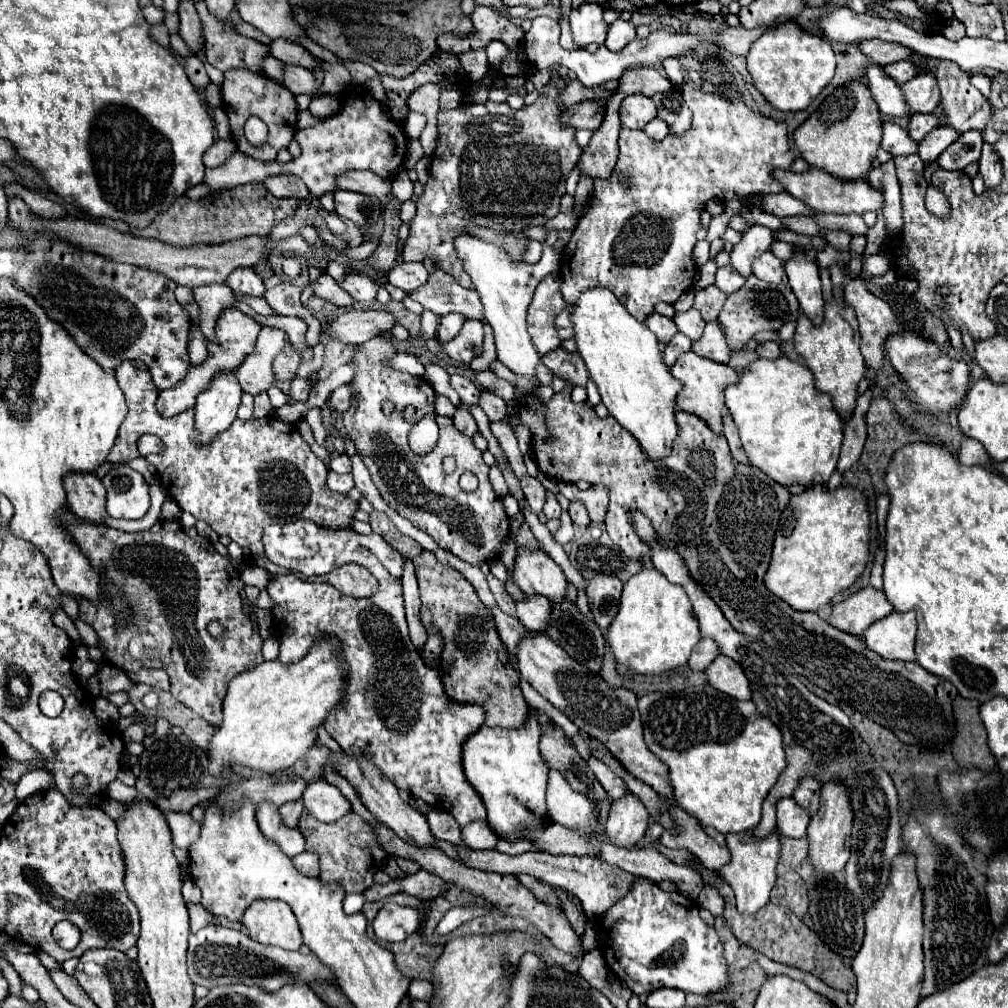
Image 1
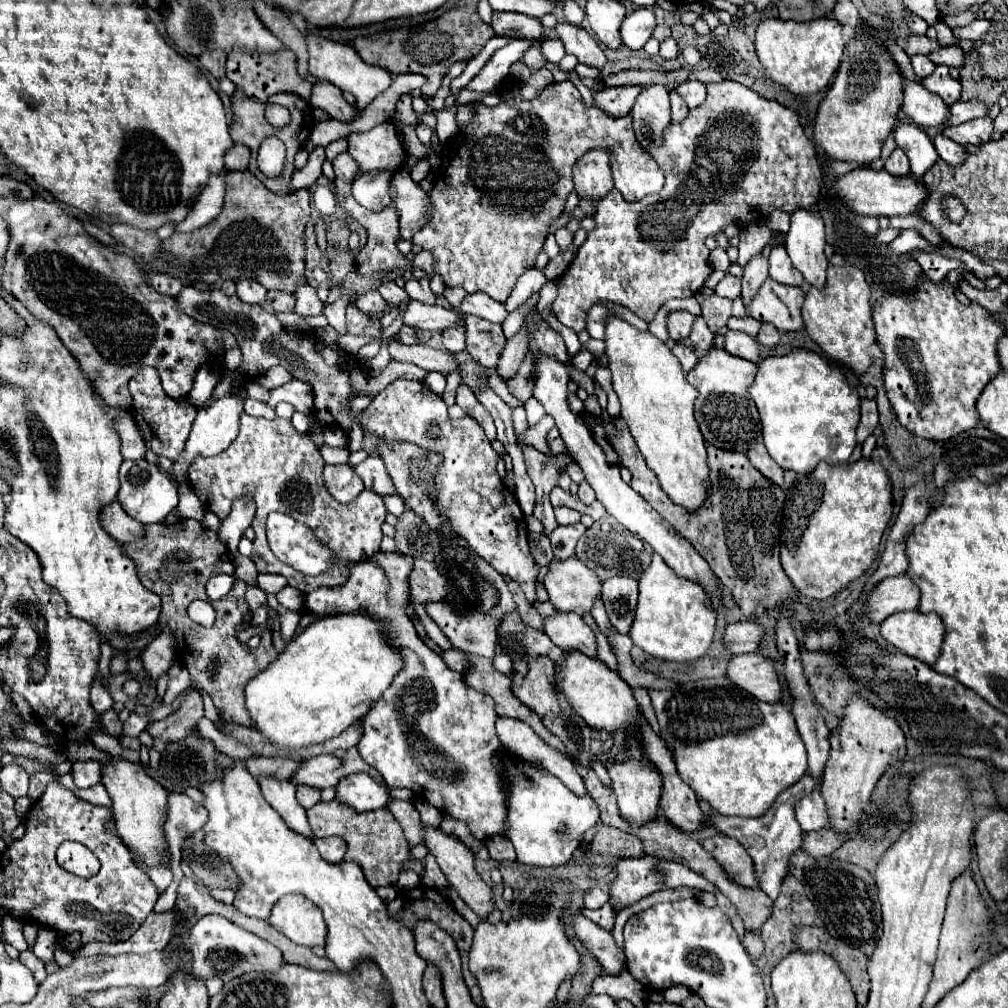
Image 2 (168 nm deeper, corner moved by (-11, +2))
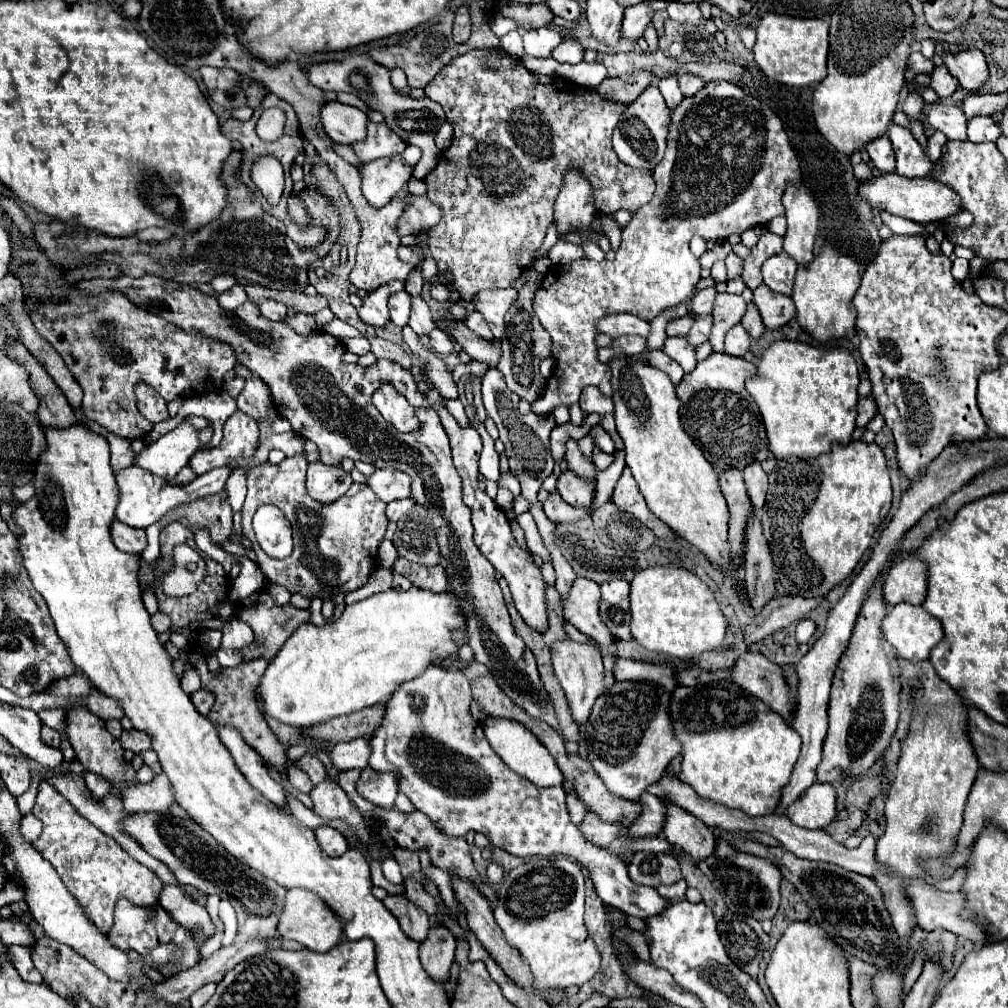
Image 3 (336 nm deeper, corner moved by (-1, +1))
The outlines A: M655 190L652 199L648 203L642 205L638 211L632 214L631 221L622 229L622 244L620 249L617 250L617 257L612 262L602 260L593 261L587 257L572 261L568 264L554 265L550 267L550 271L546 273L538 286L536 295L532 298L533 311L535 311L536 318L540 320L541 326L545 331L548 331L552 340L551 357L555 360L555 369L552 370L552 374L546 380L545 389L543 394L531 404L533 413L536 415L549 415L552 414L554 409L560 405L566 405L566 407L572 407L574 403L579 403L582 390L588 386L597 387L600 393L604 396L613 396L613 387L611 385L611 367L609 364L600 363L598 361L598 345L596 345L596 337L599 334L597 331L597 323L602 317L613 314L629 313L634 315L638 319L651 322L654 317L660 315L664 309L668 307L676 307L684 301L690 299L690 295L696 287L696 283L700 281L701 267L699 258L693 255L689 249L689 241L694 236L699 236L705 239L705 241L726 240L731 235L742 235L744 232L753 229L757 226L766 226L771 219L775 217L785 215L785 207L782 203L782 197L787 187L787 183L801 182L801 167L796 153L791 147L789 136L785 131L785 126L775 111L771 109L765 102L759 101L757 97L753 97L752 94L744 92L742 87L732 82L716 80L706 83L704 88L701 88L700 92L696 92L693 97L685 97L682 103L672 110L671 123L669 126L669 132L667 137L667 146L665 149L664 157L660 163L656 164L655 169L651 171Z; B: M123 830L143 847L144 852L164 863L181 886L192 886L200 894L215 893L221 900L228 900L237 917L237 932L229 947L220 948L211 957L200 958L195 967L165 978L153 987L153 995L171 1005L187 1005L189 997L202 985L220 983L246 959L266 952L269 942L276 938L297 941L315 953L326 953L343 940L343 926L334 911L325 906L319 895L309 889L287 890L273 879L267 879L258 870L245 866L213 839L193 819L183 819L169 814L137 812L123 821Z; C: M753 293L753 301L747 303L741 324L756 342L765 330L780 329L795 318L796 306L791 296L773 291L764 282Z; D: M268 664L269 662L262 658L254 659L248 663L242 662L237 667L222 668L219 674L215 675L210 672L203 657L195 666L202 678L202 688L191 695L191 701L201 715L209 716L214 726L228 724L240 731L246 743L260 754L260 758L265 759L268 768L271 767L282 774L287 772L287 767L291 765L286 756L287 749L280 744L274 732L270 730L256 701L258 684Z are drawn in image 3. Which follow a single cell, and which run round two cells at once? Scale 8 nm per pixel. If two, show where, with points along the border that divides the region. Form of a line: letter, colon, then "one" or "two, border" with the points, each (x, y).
A: one
B: two, border (288, 890), (284, 897), (283, 907), (276, 928), (279, 937)
C: two, border (752, 302), (757, 307), (761, 321), (766, 329)
D: two, border (202, 688), (208, 689), (214, 697), (211, 709), (208, 712), (209, 715)

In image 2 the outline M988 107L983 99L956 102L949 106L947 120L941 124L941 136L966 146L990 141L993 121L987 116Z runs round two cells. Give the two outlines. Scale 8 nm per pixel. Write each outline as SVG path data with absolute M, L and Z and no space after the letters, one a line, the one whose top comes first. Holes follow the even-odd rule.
M960 99L953 106L949 106L947 120L941 124L940 128L958 126L975 118L985 117L987 116L987 111L988 107L983 99L974 99L971 101L962 101Z
M988 116L975 118L958 126L942 129L941 136L966 146L967 144L981 145L990 141L993 132L993 121Z

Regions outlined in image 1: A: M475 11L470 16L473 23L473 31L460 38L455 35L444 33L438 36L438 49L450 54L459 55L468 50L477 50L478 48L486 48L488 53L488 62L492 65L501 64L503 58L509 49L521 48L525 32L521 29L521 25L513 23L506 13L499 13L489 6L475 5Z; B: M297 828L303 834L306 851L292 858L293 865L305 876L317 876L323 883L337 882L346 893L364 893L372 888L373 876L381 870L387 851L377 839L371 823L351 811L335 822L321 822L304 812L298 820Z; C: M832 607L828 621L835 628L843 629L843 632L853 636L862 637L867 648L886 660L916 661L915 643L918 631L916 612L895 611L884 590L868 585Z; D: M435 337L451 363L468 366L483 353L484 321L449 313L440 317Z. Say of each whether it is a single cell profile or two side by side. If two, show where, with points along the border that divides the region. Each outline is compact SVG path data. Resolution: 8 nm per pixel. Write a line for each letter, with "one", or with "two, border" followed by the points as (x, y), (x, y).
A: two, border (485, 47), (492, 40), (497, 39), (510, 48)
B: two, border (306, 851), (313, 851), (318, 856), (318, 877)
C: two, border (894, 611), (872, 623), (862, 633), (862, 636)
D: two, border (466, 319), (459, 328), (458, 333), (442, 345)

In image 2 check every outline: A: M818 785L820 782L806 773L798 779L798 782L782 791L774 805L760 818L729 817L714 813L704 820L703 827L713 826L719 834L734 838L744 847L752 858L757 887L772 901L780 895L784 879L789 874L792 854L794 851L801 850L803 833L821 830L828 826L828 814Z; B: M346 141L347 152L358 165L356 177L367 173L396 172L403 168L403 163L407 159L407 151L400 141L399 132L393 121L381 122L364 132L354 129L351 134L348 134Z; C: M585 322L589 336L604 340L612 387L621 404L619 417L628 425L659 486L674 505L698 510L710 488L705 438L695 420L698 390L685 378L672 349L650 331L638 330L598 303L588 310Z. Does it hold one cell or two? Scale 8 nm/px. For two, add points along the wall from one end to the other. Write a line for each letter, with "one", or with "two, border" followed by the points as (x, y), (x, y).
A: two, border (817, 788), (806, 793), (793, 808), (795, 820), (803, 832)
B: one
C: two, border (614, 315), (610, 314), (603, 322), (603, 338)

